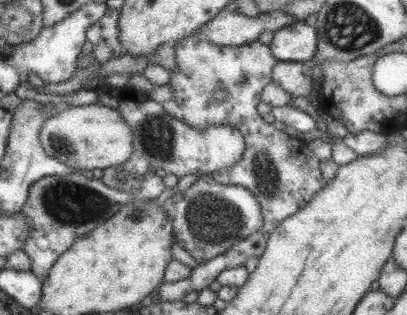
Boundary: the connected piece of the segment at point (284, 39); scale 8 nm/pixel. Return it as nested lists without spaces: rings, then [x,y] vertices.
[[[296,20],[273,32],[268,46],[272,56],[282,62],[311,62],[316,52],[315,27]]]

